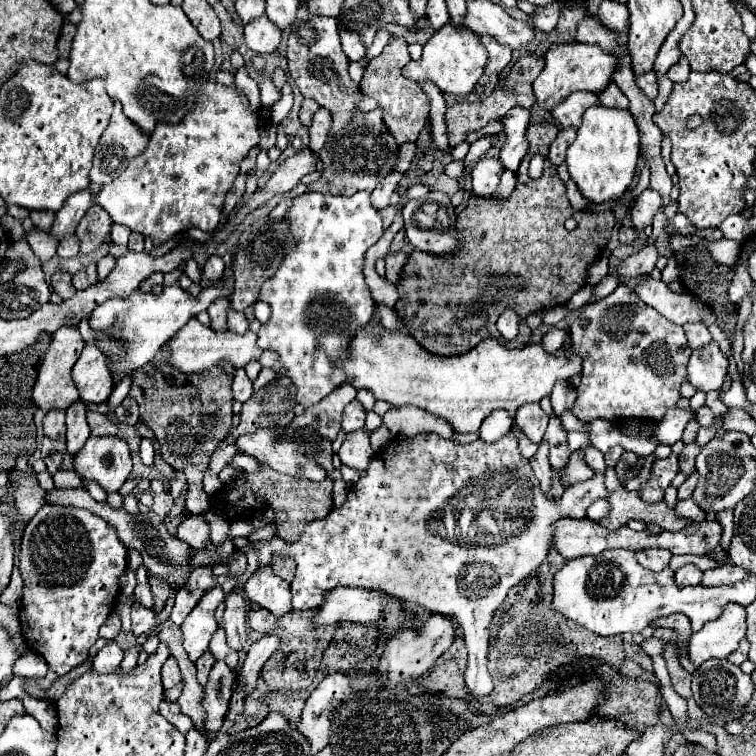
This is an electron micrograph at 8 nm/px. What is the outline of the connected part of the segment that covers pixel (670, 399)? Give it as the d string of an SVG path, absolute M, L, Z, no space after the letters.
M620 285L612 295L588 303L570 327L570 341L572 349L584 357L582 383L578 387L578 399L572 407L572 413L580 421L660 421L670 407L676 407L680 399L680 385L686 381L686 365L692 349L686 343L684 329L666 321L666 317L646 305L628 285Z

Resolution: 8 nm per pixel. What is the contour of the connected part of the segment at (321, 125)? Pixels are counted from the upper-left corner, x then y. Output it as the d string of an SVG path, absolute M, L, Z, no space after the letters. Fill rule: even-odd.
M320 107L314 113L314 119L312 119L312 125L310 125L310 143L308 143L308 147L314 153L318 153L322 149L322 145L326 143L328 131L330 131L330 113L328 113L328 109Z

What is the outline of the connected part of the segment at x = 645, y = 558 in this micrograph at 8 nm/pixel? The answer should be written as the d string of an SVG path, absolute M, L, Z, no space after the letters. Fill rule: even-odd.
M642 549L642 551L636 551L636 557L638 557L638 563L650 571L662 571L672 553L668 549Z

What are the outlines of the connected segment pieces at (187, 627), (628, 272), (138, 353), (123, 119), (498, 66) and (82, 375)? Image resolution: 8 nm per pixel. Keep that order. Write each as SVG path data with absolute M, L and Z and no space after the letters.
M220 587L210 589L200 603L190 611L186 621L182 623L184 633L184 649L190 657L190 661L196 661L202 653L208 651L208 643L218 629L218 623L214 619L216 607L224 601L226 593Z
M646 245L642 251L630 255L628 259L622 261L622 265L618 267L620 273L620 281L628 281L630 277L640 277L640 275L650 275L650 271L656 267L660 253L656 249L656 245Z
M232 265L228 267L226 275L218 281L212 283L208 287L202 287L198 297L192 297L190 293L182 291L178 283L164 287L164 291L160 295L154 293L132 293L128 299L112 299L102 303L90 319L90 327L102 333L110 335L112 327L120 327L124 331L124 339L120 339L126 345L126 355L122 359L108 359L108 367L122 371L124 375L142 367L144 363L148 363L156 351L170 339L174 337L174 333L178 333L178 329L182 329L182 325L186 325L186 321L190 321L190 317L196 317L198 313L206 311L208 305L220 297L230 297L234 289L234 277L232 277Z
M114 101L114 113L110 125L106 127L100 143L94 151L90 181L92 183L110 183L118 177L128 163L140 155L148 145L148 137L122 113L122 105Z
M480 37L482 45L486 47L488 51L488 61L486 61L486 67L484 67L484 73L486 75L494 75L494 73L500 73L506 69L506 65L510 63L510 57L512 57L512 51L510 47L506 45L500 45L498 41L494 41L494 37Z
M86 345L72 369L72 379L84 403L102 403L112 393L112 377L106 369L106 355L96 345Z

